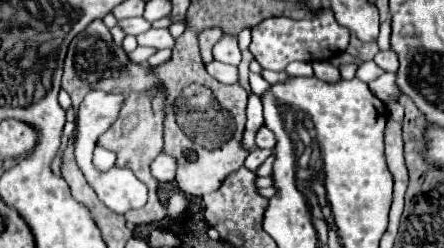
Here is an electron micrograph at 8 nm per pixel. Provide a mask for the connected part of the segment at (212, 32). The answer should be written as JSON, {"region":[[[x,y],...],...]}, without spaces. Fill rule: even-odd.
{"region":[[[218,27],[201,31],[198,35],[200,54],[210,53],[210,61],[212,61],[214,59],[212,57],[212,47],[220,41],[220,37],[222,37],[222,31]]]}

